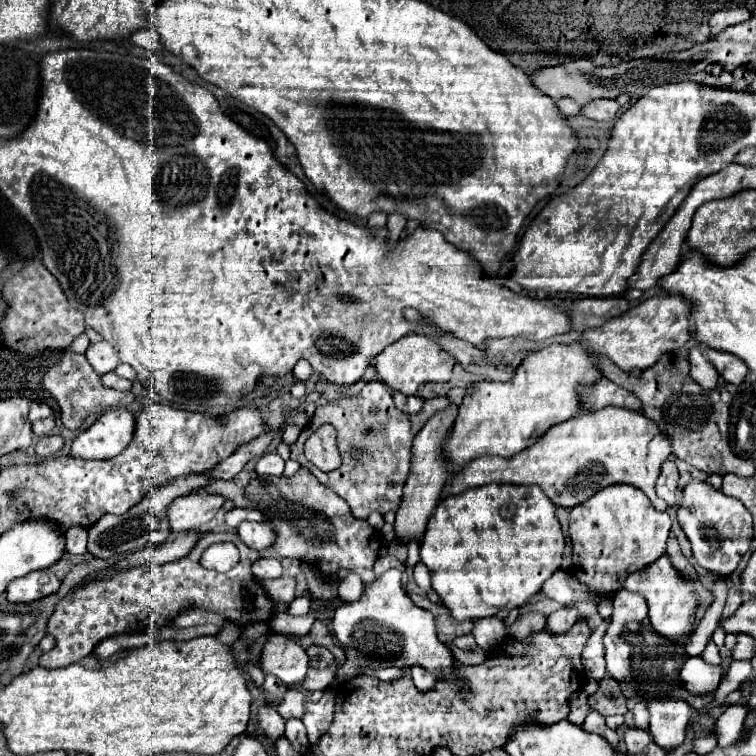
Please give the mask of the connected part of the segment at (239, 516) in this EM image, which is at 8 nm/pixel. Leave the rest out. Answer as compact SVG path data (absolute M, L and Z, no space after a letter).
M230 509L224 515L224 521L228 527L238 527L242 521L264 521L264 515L260 515L260 511L252 511L252 509Z

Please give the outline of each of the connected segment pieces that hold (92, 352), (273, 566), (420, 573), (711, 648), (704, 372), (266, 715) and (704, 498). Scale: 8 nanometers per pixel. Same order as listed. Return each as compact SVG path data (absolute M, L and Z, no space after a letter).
M98 341L98 343L90 343L88 351L86 351L86 357L90 361L90 365L94 367L96 373L104 375L104 373L110 373L116 365L118 365L118 353L116 349L108 343L108 341Z
M258 559L254 567L254 575L262 579L276 579L282 577L282 565L278 559Z
M418 561L416 567L414 567L414 579L416 579L420 589L424 589L424 591L432 589L432 585L430 585L430 571L428 571L428 567L424 567L422 561Z
M712 639L708 641L708 645L706 645L704 653L702 653L702 659L704 659L706 663L710 663L710 665L718 665L718 663L720 663L720 655L718 655L718 647L716 647L716 643L712 643Z
M700 347L690 349L690 377L700 383L702 387L716 387L718 383L718 371L714 369L714 365L702 355Z
M260 707L258 725L260 725L260 731L272 739L278 739L284 733L284 719L270 707Z
M704 481L688 483L682 493L684 497L676 511L676 517L690 541L694 559L698 561L698 565L702 565L704 569L716 575L722 575L722 577L732 575L740 559L744 557L744 553L750 549L750 541L752 541L750 513L738 499L724 495L722 491L714 489Z

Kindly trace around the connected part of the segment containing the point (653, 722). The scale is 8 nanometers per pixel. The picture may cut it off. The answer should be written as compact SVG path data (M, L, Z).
M648 699L650 735L664 751L676 749L684 741L684 733L694 709L682 699Z

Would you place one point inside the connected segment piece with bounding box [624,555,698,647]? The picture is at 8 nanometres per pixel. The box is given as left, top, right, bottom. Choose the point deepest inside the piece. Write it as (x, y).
(672, 604)

